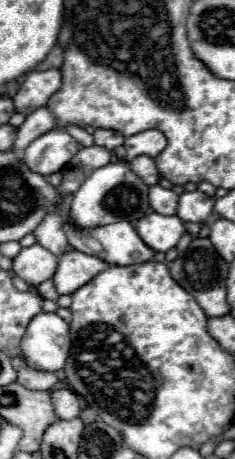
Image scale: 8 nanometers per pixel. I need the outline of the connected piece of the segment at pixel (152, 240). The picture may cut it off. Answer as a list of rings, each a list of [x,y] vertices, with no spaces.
[[[149,213],[139,219],[137,233],[147,247],[151,247],[153,251],[167,253],[179,243],[181,235],[187,233],[187,227],[177,215],[167,217],[159,213]]]

